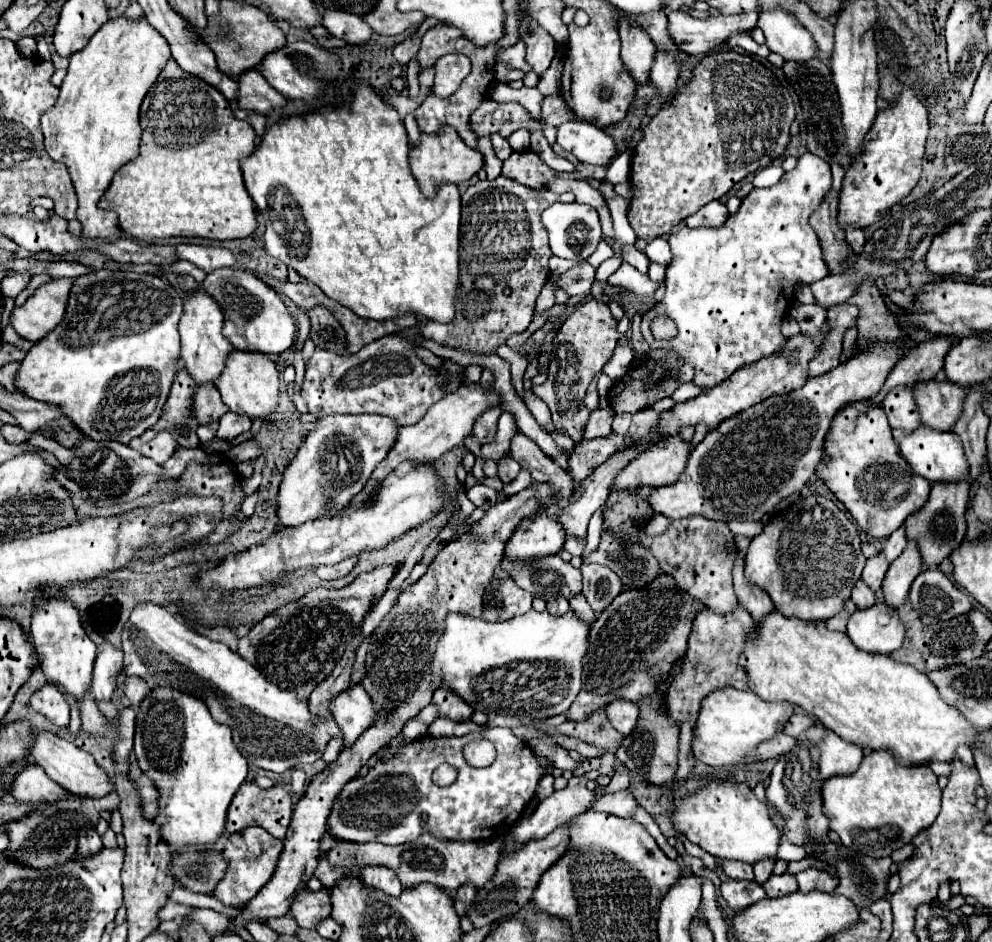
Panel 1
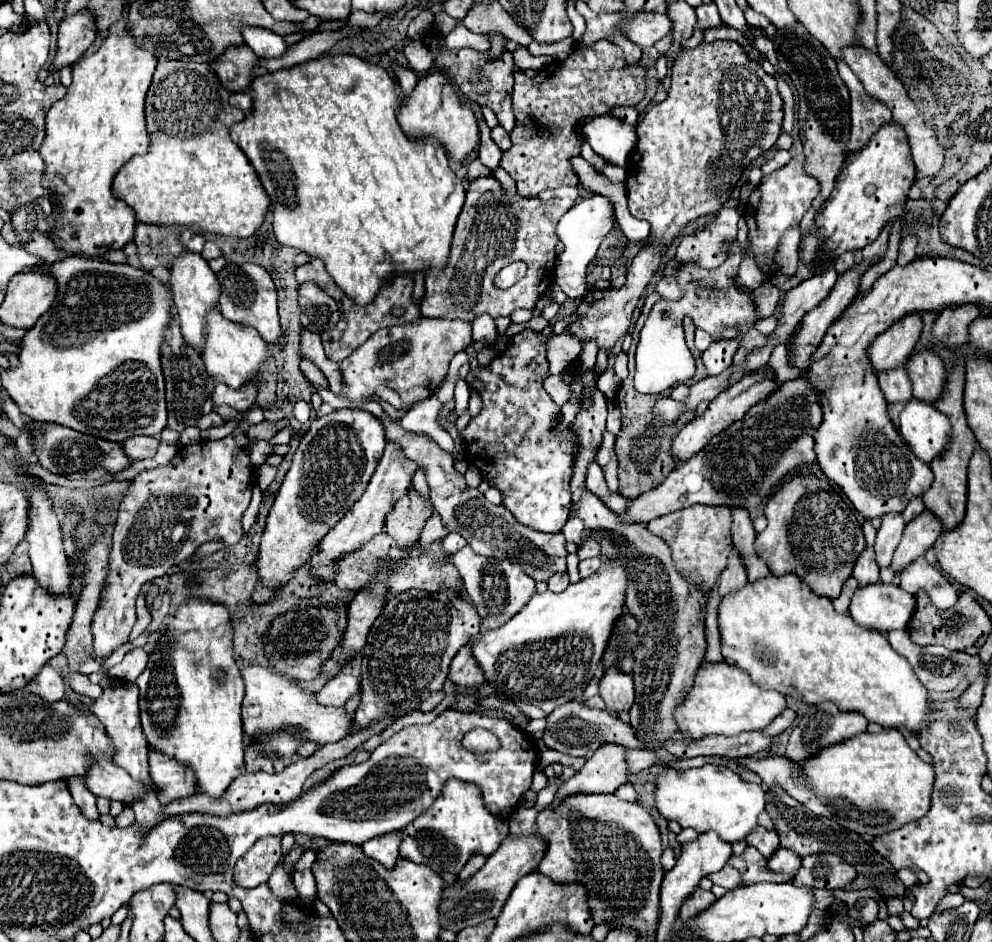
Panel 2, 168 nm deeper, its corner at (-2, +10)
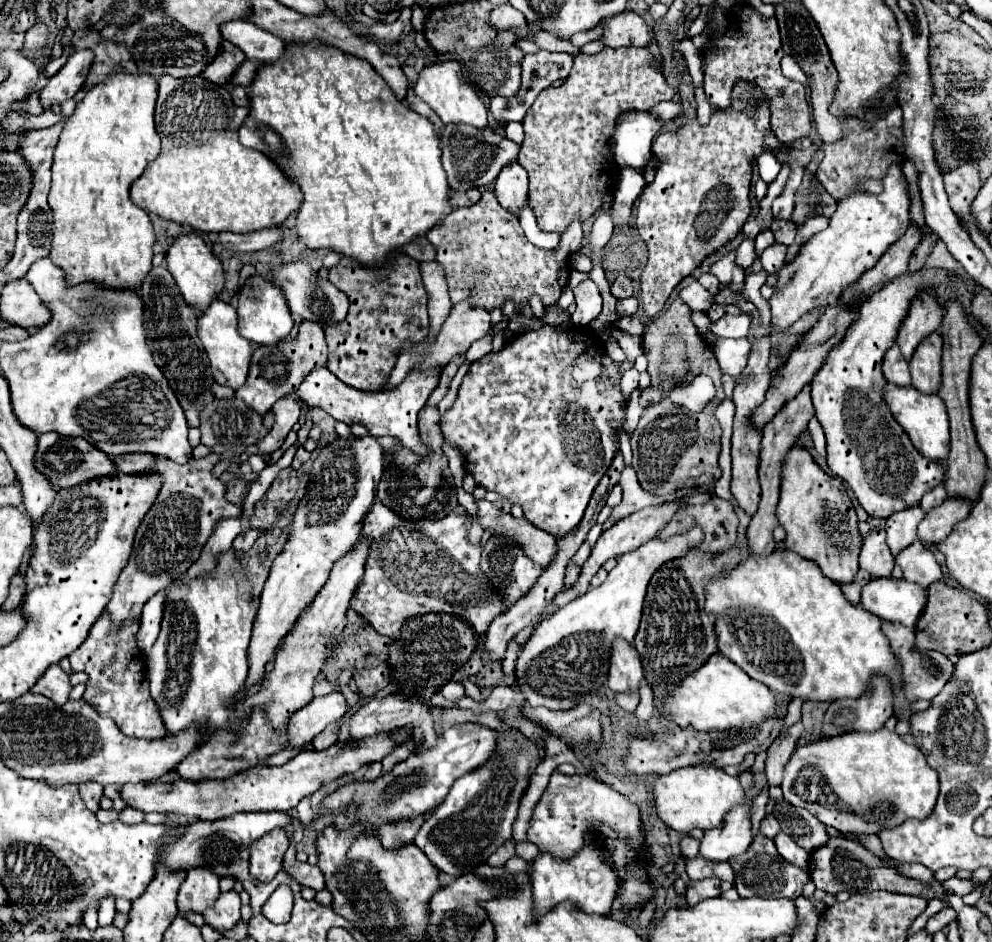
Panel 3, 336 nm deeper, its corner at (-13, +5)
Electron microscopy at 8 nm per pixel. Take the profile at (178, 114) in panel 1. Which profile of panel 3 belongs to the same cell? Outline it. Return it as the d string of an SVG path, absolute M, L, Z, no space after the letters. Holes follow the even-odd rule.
M201 76L193 78L159 78L159 96L155 108L155 126L161 136L161 154L145 172L131 184L131 200L145 212L153 212L165 220L181 226L191 226L199 232L239 232L249 234L279 226L291 212L299 210L303 194L299 186L291 184L285 174L261 152L241 146L237 140L239 118L237 106L227 88L217 86Z

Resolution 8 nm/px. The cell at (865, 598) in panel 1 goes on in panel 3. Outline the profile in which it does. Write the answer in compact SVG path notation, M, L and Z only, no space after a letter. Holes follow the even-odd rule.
M877 530L863 538L863 548L859 554L859 568L867 570L871 578L887 578L895 566L895 558L885 542L885 532Z

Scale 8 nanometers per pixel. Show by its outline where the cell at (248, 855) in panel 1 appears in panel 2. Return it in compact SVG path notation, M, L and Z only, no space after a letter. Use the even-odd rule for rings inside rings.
M262 837L258 839L236 863L234 883L242 887L258 887L266 883L274 867L282 861L280 851L282 837Z

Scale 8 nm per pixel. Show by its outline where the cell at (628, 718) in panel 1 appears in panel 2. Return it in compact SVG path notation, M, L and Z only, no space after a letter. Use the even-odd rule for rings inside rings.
M608 667L600 679L600 697L614 713L630 711L630 705L634 703L632 675L620 671L618 667Z

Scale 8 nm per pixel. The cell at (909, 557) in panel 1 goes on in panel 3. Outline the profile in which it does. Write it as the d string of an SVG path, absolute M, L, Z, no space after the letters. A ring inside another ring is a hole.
M947 498L939 508L933 508L917 528L921 544L935 546L949 536L953 526L971 512L971 502L961 498Z

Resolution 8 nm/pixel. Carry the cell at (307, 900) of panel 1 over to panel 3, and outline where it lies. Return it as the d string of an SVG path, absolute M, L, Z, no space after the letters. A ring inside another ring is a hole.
M297 862L297 866L291 870L291 874L303 886L309 886L313 890L323 890L325 888L325 878L323 878L323 874L321 874L321 870L317 866Z

